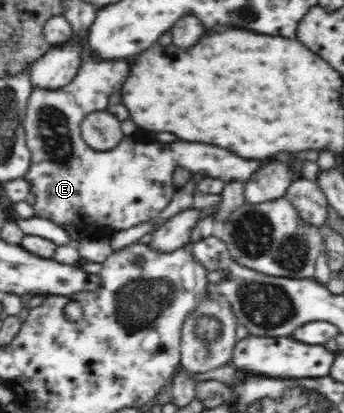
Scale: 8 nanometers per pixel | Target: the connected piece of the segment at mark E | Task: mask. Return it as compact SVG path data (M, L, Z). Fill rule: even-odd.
M85 52L81 60L78 73L70 83L66 84L66 87L56 91L34 87L28 97L23 127L26 144L31 152L31 163L23 179L30 184L30 195L25 201L32 206L36 217L49 219L63 228L64 225L71 225L78 230L81 238L98 236L98 238L110 239L110 235L116 231L149 222L172 201L173 195L178 191L173 181L174 171L178 167L189 170L192 175L205 173L205 176L220 179L224 183L242 182L245 185L258 169L265 165L264 160L246 160L232 151L226 151L214 145L181 140L170 144L135 143L127 137L111 151L94 151L88 148L86 142L82 140L83 120L90 113L105 111L110 103L108 97L114 93L120 93L130 73L128 70L130 59L98 60Z

